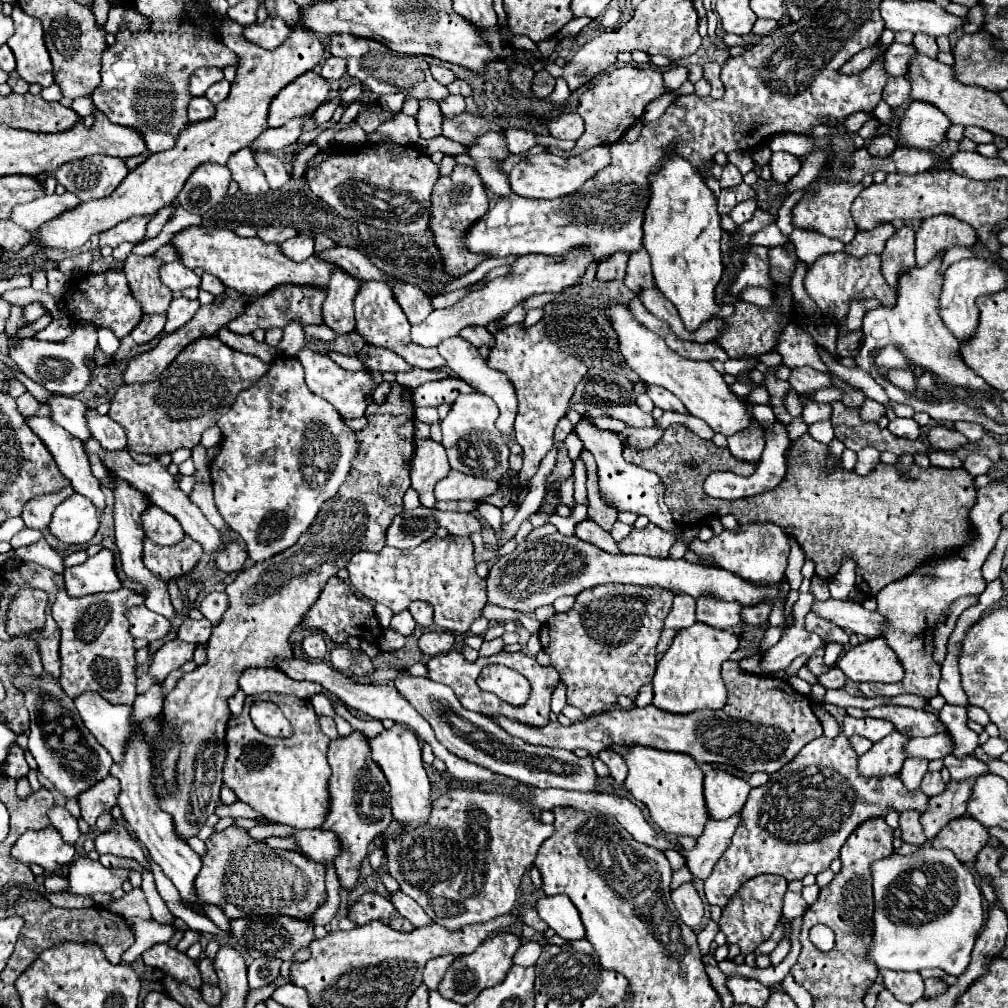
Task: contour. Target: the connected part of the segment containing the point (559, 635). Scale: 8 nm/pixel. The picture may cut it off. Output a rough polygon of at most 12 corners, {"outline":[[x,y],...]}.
{"outline":[[598,585],[542,625],[586,717],[652,683],[674,593]]}

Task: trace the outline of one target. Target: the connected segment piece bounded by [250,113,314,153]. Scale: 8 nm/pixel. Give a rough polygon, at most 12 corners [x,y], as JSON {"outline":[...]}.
{"outline":[[314,113],[266,129],[250,147],[278,153],[298,141]]}

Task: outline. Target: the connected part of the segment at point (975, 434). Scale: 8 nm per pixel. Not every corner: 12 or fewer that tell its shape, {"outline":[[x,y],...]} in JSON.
{"outline":[[956,421],[954,429],[968,441],[978,441],[984,435],[982,425]]}

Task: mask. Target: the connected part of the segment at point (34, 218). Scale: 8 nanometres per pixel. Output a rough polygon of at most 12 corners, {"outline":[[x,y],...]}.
{"outline":[[74,193],[16,205],[10,221],[36,231],[80,203]]}

